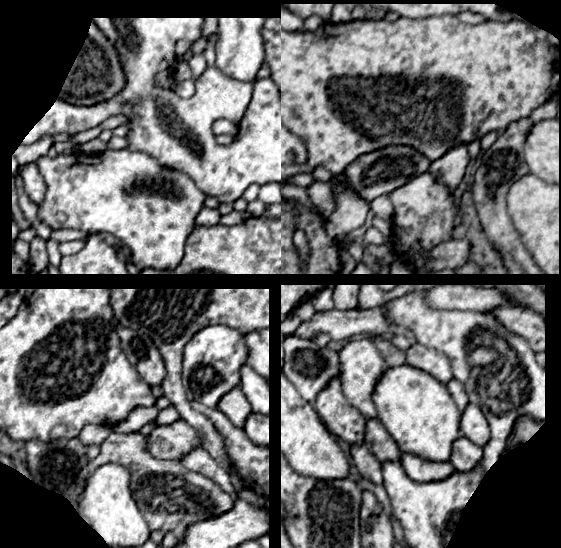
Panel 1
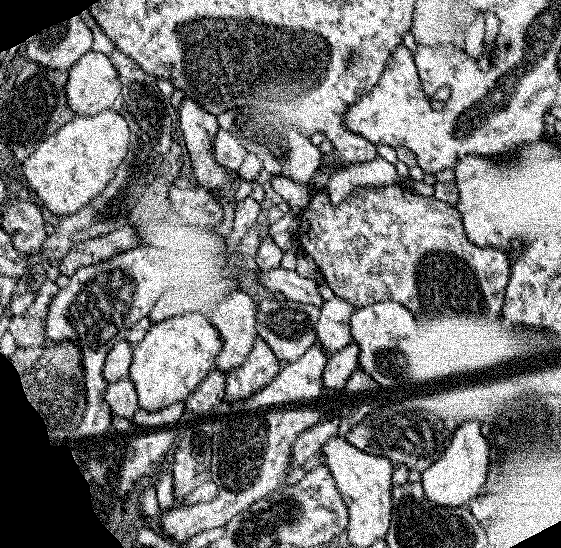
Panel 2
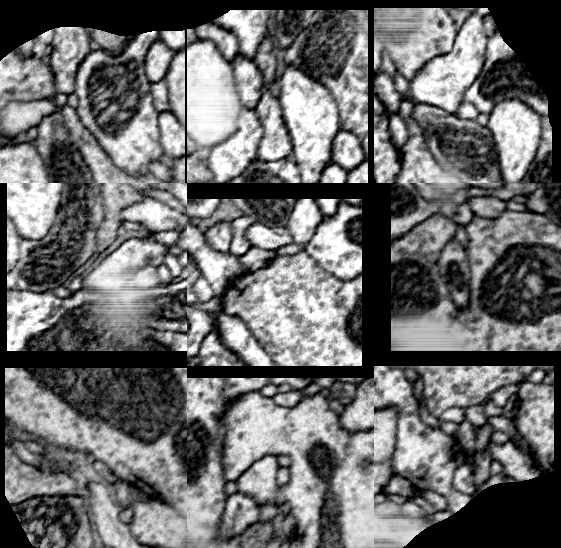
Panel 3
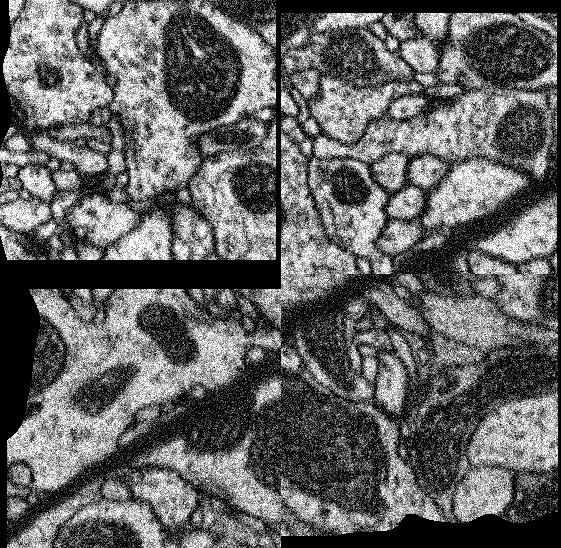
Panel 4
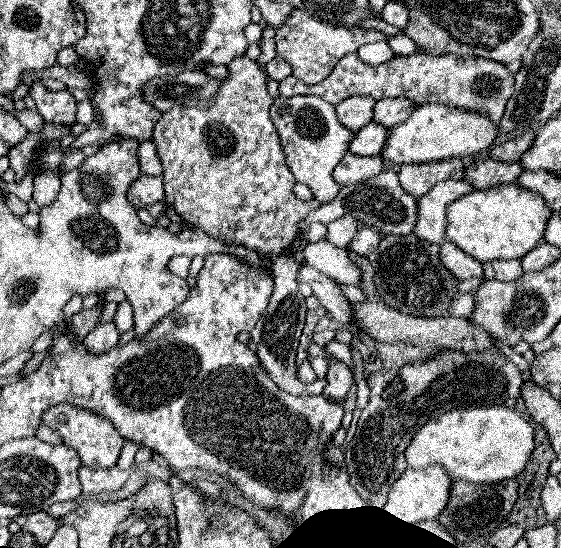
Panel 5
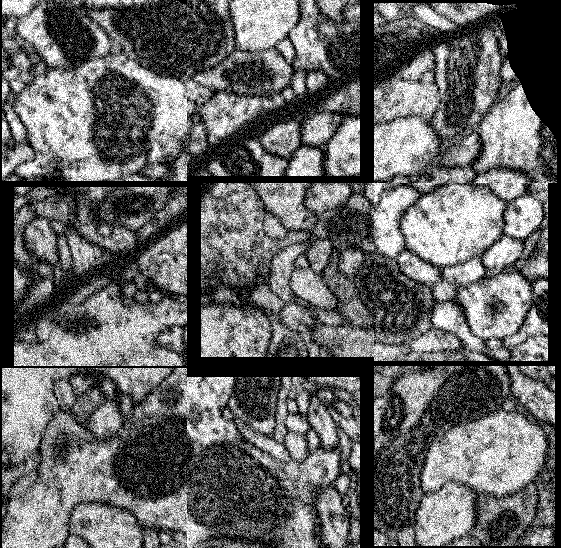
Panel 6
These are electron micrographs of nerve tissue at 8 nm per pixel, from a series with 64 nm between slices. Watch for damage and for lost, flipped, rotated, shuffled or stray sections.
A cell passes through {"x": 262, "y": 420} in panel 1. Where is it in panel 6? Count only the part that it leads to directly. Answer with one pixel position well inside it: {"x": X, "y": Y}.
{"x": 318, "y": 131}

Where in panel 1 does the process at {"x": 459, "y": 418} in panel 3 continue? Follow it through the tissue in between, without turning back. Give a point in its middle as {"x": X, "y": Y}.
{"x": 67, "y": 248}

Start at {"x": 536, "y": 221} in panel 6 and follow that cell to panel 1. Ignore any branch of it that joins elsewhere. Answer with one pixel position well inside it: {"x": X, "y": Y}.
{"x": 467, "y": 454}

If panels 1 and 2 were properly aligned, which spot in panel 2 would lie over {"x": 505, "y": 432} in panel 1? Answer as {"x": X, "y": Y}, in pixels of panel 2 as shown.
{"x": 88, "y": 363}

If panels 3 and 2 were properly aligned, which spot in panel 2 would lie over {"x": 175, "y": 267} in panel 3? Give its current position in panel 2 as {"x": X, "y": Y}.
{"x": 251, "y": 178}

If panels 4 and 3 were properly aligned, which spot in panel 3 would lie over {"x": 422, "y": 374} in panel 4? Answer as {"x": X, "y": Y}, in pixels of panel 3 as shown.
{"x": 119, "y": 235}

